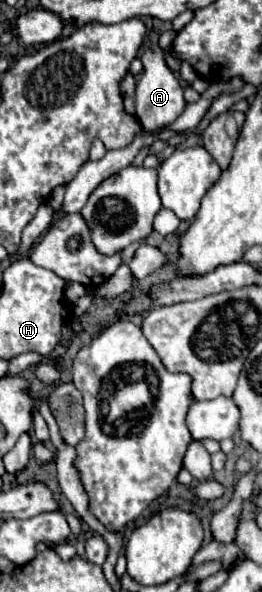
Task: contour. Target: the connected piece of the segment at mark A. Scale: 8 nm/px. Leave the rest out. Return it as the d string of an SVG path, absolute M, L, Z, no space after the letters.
M160 47L146 49L140 59L144 63L144 71L140 73L138 83L136 83L136 95L134 95L136 117L138 117L140 125L144 125L146 129L158 129L162 125L170 125L182 115L182 111L186 107L182 87L180 87L176 75L168 69L168 65L164 61L164 51Z

